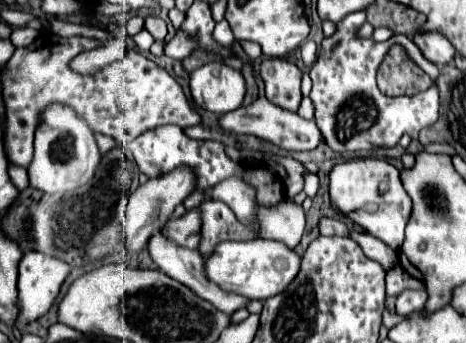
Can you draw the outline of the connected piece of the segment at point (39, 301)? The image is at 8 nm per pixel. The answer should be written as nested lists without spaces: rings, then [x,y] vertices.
[[[27,251],[19,263],[19,301],[21,301],[21,315],[19,321],[31,323],[37,317],[45,315],[65,277],[69,275],[71,267],[51,255],[41,251]]]

